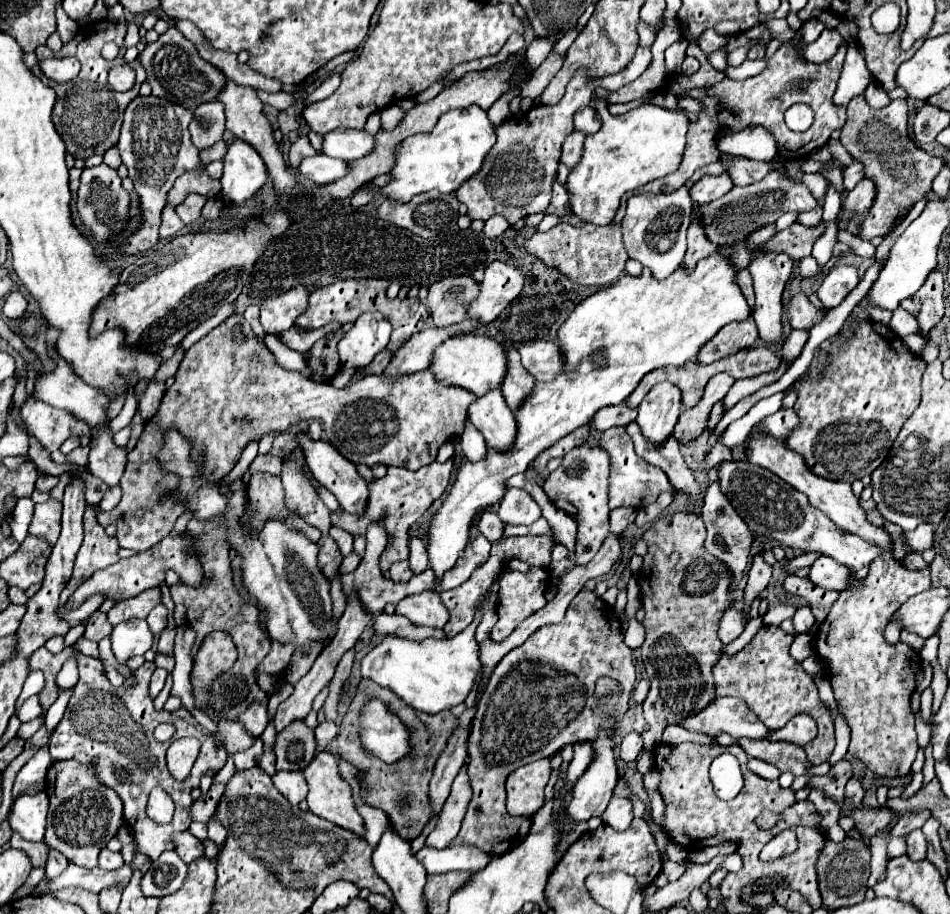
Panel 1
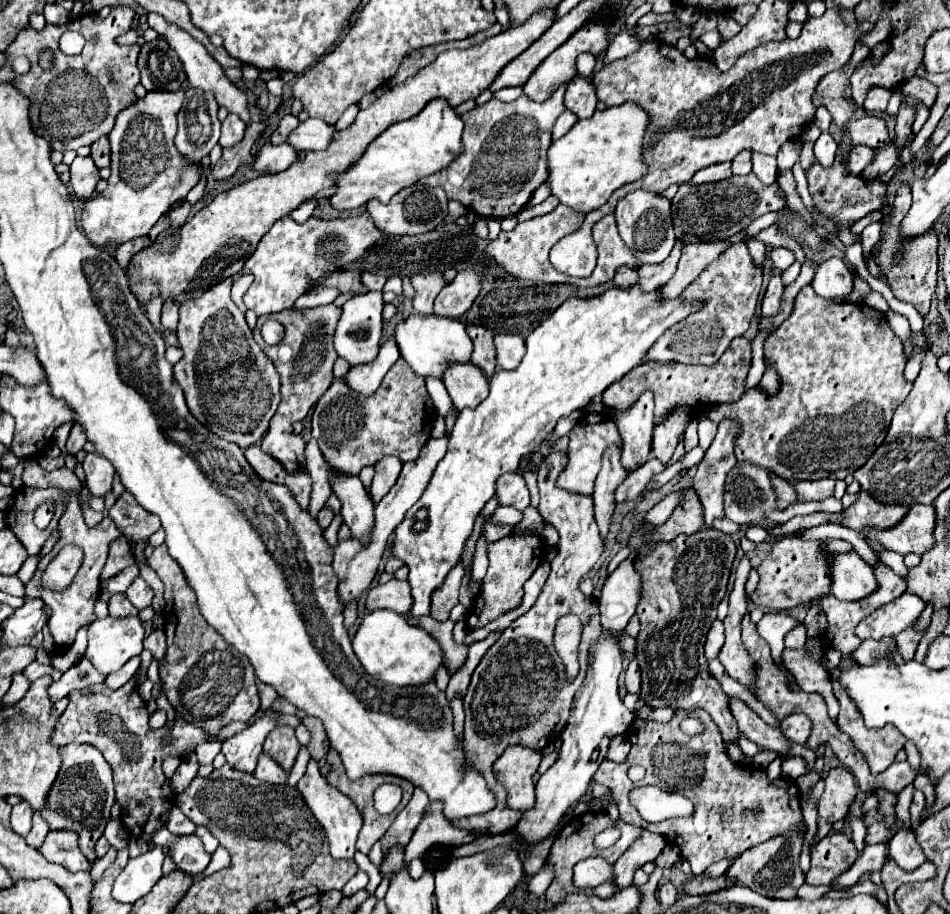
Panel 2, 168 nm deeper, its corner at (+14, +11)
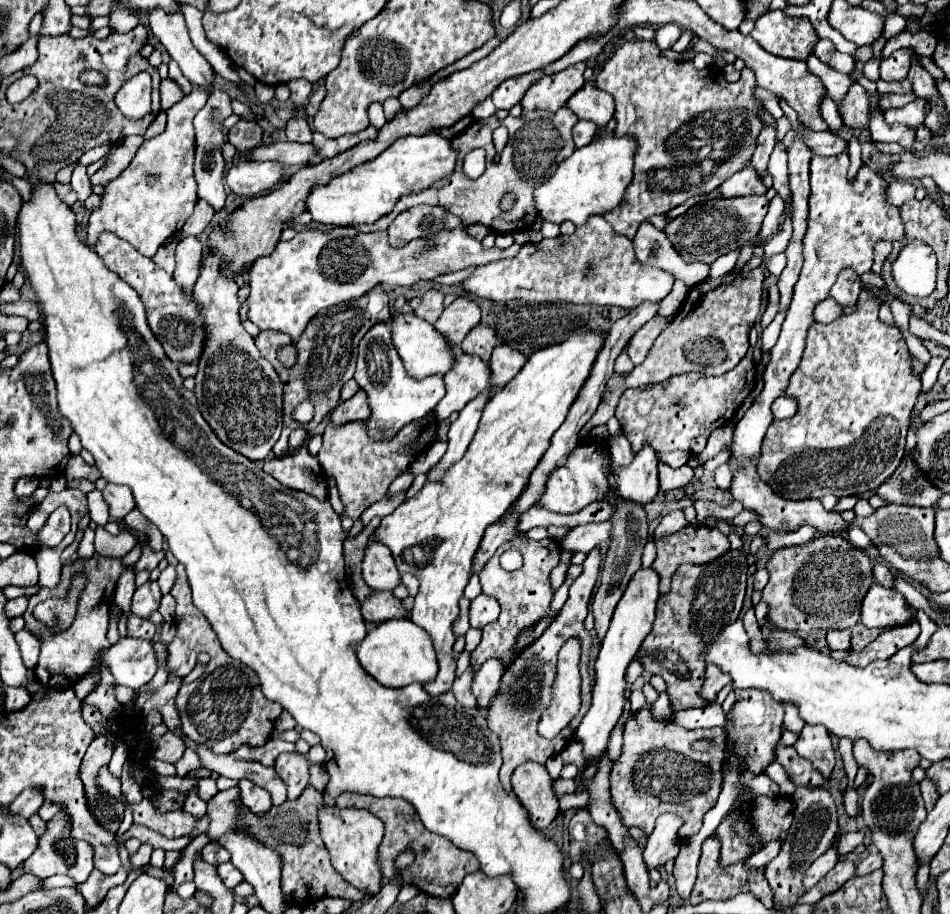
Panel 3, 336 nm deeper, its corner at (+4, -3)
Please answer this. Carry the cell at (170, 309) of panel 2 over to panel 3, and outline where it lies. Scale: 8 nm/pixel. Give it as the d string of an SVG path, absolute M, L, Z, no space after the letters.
M182 238L178 248L176 248L176 270L174 270L174 280L184 288L184 296L192 294L194 282L200 274L200 260L204 256L202 244L198 238Z

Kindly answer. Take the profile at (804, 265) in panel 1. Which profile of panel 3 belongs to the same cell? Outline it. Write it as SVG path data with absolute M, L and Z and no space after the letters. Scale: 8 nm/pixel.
M776 254L776 256L772 256L772 258L766 262L766 266L768 266L768 272L770 272L770 274L780 276L782 270L786 268L786 256L784 256L784 254Z

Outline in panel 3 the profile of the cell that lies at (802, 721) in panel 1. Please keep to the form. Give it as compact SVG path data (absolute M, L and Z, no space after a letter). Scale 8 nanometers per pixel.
M804 726L804 730L800 732L794 750L804 756L806 760L810 760L814 764L814 768L828 780L832 776L834 770L834 748L832 748L832 740L826 732L824 726Z

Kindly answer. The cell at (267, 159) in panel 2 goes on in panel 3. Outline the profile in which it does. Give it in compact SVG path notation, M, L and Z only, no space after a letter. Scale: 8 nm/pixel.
M242 162L228 170L226 184L234 194L256 196L280 184L284 178L284 166L280 162Z

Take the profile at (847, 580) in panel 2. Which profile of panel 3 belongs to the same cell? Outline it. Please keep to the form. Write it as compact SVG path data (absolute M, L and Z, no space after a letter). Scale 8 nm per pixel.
M874 582L862 600L860 622L868 628L902 626L914 618L914 614L910 614L906 608L908 604L900 592Z

